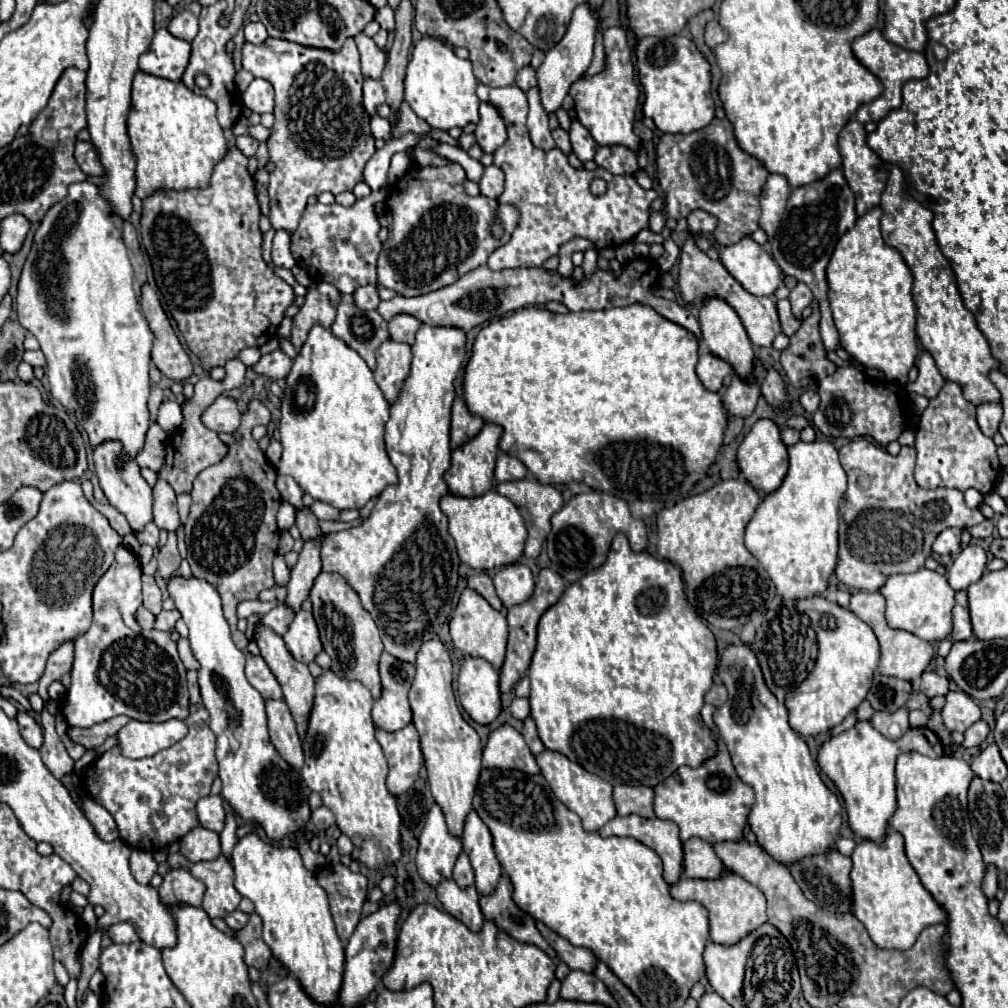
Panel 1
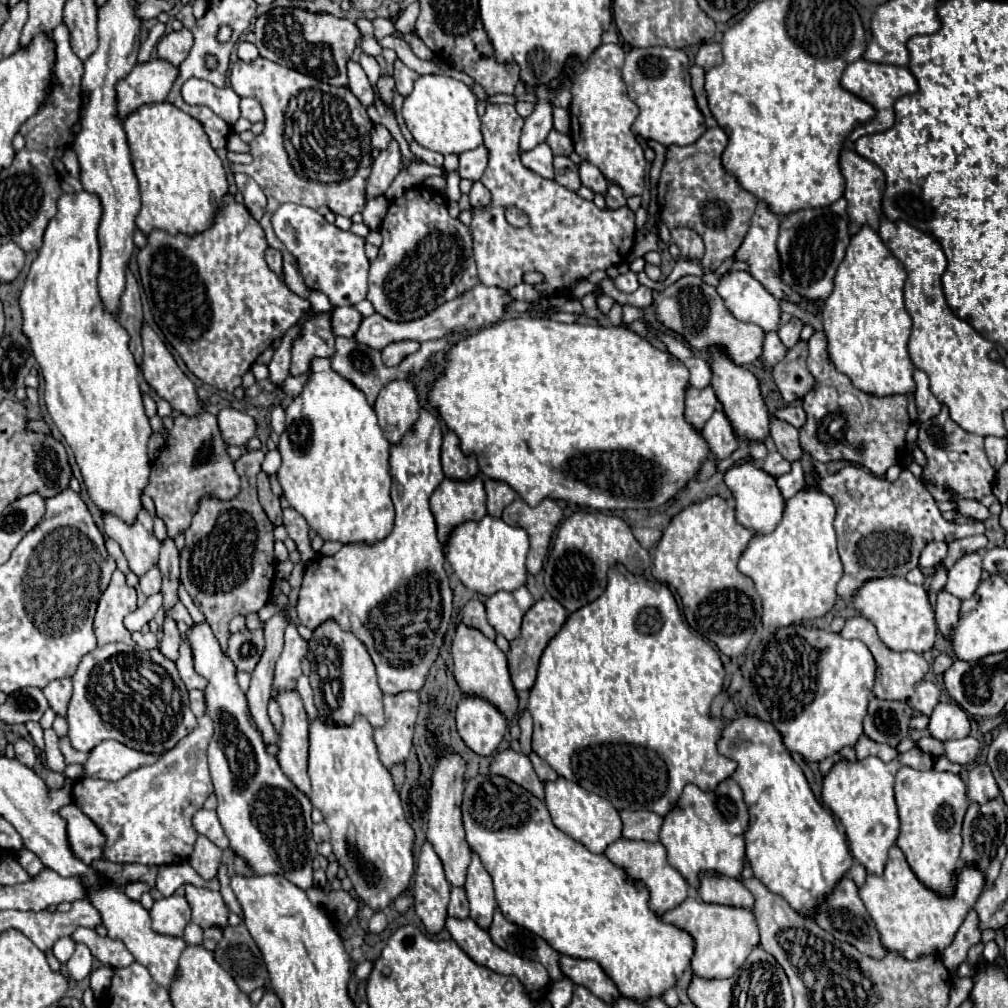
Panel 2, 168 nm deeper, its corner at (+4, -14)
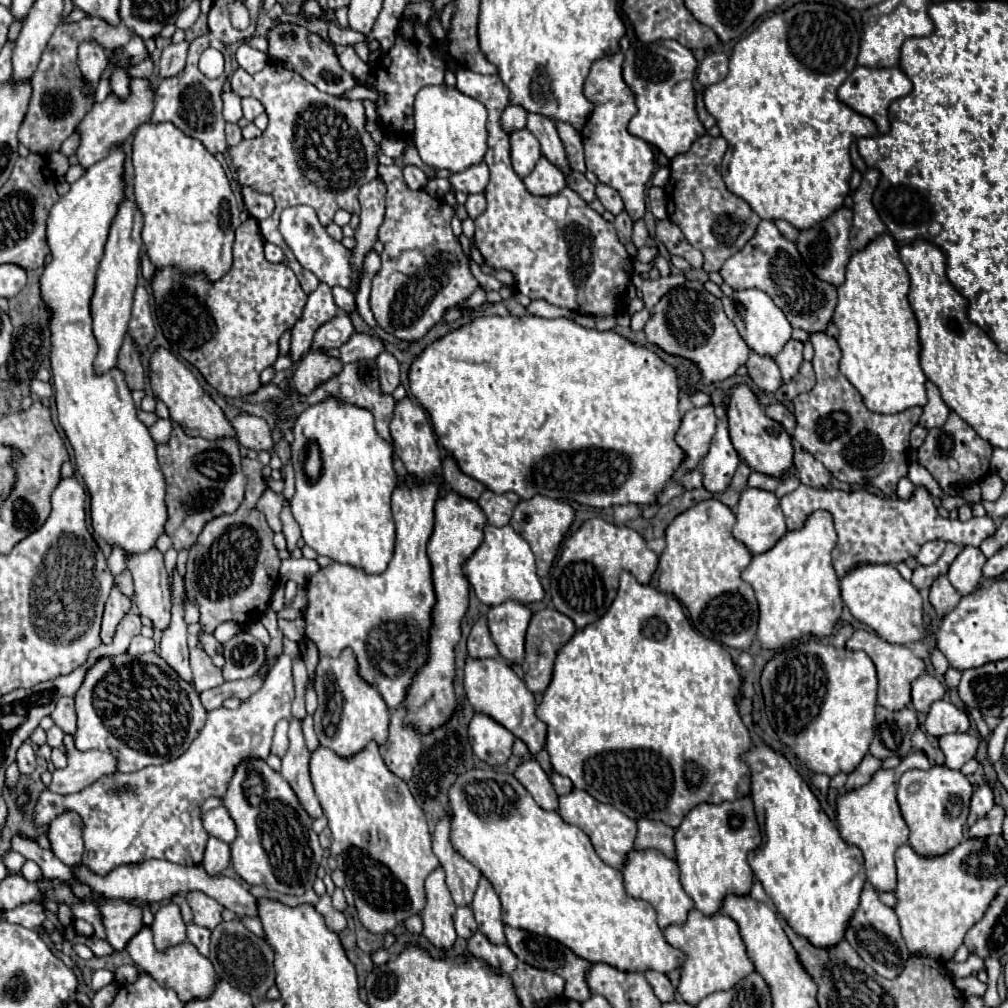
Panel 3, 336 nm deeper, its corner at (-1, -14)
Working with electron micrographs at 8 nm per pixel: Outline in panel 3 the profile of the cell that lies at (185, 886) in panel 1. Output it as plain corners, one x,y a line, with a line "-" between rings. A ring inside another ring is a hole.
169,901
155,913
155,921
151,925
155,935
155,947
167,949
187,941
187,925
183,923
179,905

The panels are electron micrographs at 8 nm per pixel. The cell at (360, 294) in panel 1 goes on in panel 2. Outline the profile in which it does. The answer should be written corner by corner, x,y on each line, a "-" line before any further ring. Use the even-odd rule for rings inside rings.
336,307
330,315
332,331
338,337
352,337
360,321
362,321
362,315
354,307

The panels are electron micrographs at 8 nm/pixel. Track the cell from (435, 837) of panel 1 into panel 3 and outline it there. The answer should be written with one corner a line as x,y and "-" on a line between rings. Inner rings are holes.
441,865
435,867
435,871
431,871
425,881
425,897
427,897
427,903
425,903
425,909
421,911
423,935
437,949
453,947
457,939
457,933
453,927
455,903
447,889
445,871

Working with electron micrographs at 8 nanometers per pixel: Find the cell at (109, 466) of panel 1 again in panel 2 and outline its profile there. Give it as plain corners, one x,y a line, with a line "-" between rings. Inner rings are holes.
146,509
138,513
138,523
134,527
126,527
120,519
110,519
110,515
104,515
104,529
110,539
114,539
124,557
128,559
130,571
142,577
158,563
160,543
154,537
152,531
152,519

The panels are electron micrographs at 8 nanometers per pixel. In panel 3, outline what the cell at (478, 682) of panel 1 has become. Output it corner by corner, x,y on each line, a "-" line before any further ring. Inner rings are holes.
475,713
467,733
471,739
473,753
481,761
489,765
501,765
509,759
515,735
495,719
491,719
489,715

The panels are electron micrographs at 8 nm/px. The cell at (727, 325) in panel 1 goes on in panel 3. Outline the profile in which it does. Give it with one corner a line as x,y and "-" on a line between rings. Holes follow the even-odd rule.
747,383
733,385
729,389
729,405
727,405
727,419
729,419
729,435
735,451
739,457
759,473
767,473
773,477
783,477
793,465
793,439
787,435
781,423
773,421
765,415
755,393
749,389

